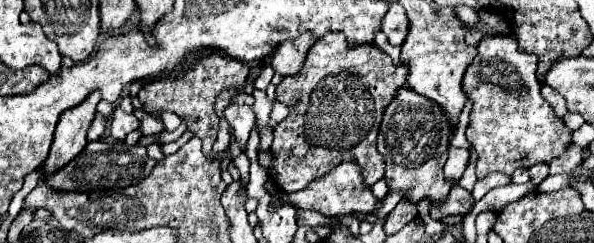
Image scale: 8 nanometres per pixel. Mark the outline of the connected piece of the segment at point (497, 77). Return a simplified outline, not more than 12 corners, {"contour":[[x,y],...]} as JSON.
{"contour":[[486,35],[462,81],[478,179],[550,163],[572,131],[538,57]]}

